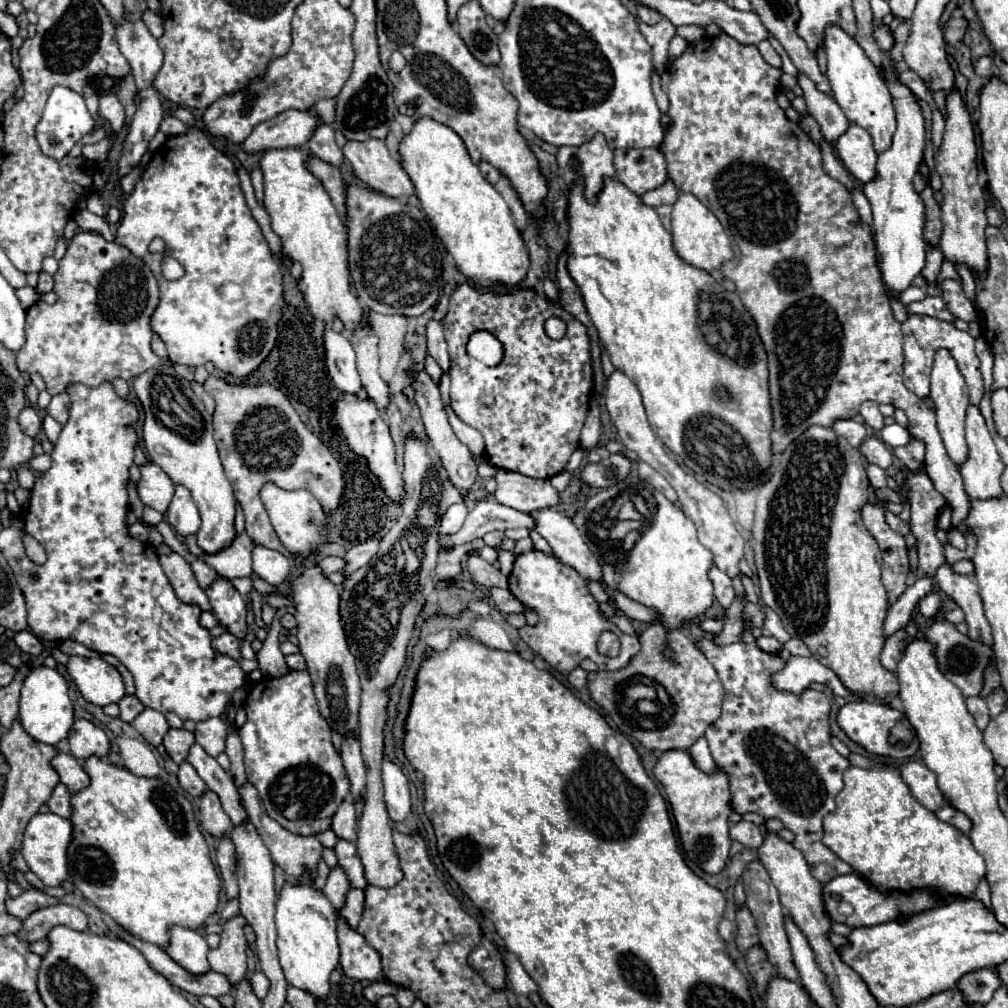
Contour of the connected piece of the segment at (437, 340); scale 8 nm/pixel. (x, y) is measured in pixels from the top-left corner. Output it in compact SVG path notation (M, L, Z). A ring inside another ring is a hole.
M435 319L427 323L427 353L439 363L443 371L449 369L449 355L447 355L447 343L443 337L443 325Z

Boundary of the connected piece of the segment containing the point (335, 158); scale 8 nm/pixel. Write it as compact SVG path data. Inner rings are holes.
M319 125L313 137L307 141L307 147L313 155L317 155L319 159L331 165L341 165L343 161L343 153L335 143L335 131L331 125Z

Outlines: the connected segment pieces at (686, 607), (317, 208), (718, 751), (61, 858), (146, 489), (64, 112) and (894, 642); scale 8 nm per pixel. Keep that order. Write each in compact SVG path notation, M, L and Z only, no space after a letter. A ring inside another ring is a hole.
M627 477L625 481L599 491L587 499L583 509L573 517L573 523L581 531L589 551L597 557L605 587L609 591L621 591L629 599L653 609L657 613L655 619L665 625L667 633L701 617L713 605L713 585L707 577L707 571L713 565L713 555L697 541L693 521L689 521L683 511L673 507L673 503L647 481ZM625 503L633 503L633 507L649 521L647 531L639 535L629 553L625 553L623 547L613 547L611 537Z
M271 149L271 151L263 153L263 159L261 159L263 183L265 183L265 201L263 203L271 217L271 229L281 239L283 255L289 257L291 261L299 261L303 267L303 273L297 279L297 289L303 293L307 311L325 323L333 323L335 319L341 319L343 331L353 333L353 329L361 329L361 317L365 317L365 315L363 315L363 307L361 307L357 295L353 293L353 285L351 285L351 277L349 277L347 229L345 229L337 209L333 207L327 191L323 189L321 181L305 169L307 157L309 157L309 151L305 151L305 149Z
M703 637L703 639L697 643L697 647L705 653L705 657L707 657L707 659L711 661L711 665L717 669L719 679L721 679L721 683L723 683L723 687L725 687L725 701L723 701L721 717L705 731L705 739L707 739L707 743L709 743L709 749L711 749L711 755L713 755L715 763L717 763L717 767L729 777L729 789L731 789L731 797L733 797L735 811L741 813L741 815L747 813L747 811L753 811L753 813L759 813L761 817L777 817L777 819L781 819L783 825L795 833L793 845L803 853L803 857L805 857L805 861L807 861L807 865L809 865L811 875L813 875L819 883L827 883L827 881L831 881L831 879L837 877L837 875L851 873L851 867L849 867L847 863L843 863L831 849L827 849L827 847L821 843L821 839L823 839L823 817L825 817L825 813L833 813L833 809L837 807L837 805L835 805L835 795L841 791L841 785L843 785L841 777L843 777L845 769L849 767L849 761L847 761L845 757L841 757L841 755L835 751L835 747L831 745L831 741L829 741L829 739L831 739L831 735L829 735L829 709L831 709L829 697L827 697L823 691L805 691L805 693L801 693L801 695L793 695L793 693L783 693L783 691L773 689L773 687L769 685L769 675L775 673L775 671L779 671L779 669L783 667L785 661L783 661L779 655L763 653L755 643L737 641L737 643L725 645L725 647L721 649L721 647L717 647L709 637Z
M37 813L29 821L29 825L25 829L21 855L27 861L29 869L43 881L43 885L57 887L69 877L69 873L65 873L69 841L71 841L71 821L69 819L63 819L55 813Z
M147 463L141 465L141 477L137 481L137 493L139 499L143 501L143 505L165 513L171 497L173 497L173 481L169 479L169 475L155 463Z
M55 87L51 91L49 99L47 99L43 117L41 117L39 125L37 125L37 141L39 141L45 155L49 155L53 159L61 159L71 151L71 147L83 135L87 135L87 133L91 133L95 129L97 129L97 123L93 121L91 113L87 111L85 99L79 93L75 93L75 91L67 89L67 87Z
M899 629L897 633L893 633L893 637L887 637L885 641L885 649L881 653L881 663L885 665L885 669L889 671L895 671L897 669L897 663L901 661L903 657L903 651L905 651L905 645L911 641L909 633L903 629Z

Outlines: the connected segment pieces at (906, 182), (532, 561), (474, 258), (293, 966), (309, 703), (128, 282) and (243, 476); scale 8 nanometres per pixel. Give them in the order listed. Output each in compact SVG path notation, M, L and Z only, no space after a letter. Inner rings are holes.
M887 71L887 85L893 95L893 105L897 111L897 131L893 135L893 145L879 155L877 161L877 177L863 185L863 193L873 209L873 231L875 231L875 247L881 259L883 285L887 293L899 295L903 289L911 285L911 281L925 267L925 251L927 243L923 239L923 201L913 191L913 177L923 161L925 149L925 127L923 115L917 105L917 97L897 81L895 71Z
M533 549L529 553L523 553L515 559L513 571L509 575L509 591L529 609L535 609L539 615L539 623L535 627L521 627L519 637L535 651L539 653L553 669L567 675L571 669L575 669L583 659L591 659L599 669L603 671L615 671L629 663L629 659L639 651L637 637L621 633L613 623L609 623L601 611L599 603L589 595L585 579L569 565L563 565L555 561L553 557ZM603 631L613 631L621 641L621 653L611 659L605 655L599 655L597 651L597 639Z
M421 117L421 121L415 121L413 129L399 143L399 155L405 173L415 185L415 193L421 201L421 207L431 219L443 245L453 255L459 271L485 287L493 283L517 285L527 275L529 269L527 247L521 239L519 229L513 223L509 205L503 201L499 191L483 177L477 163L471 161L461 137L457 137L457 133L453 133L453 129L449 129L447 125L433 121L433 117Z
M299 877L301 885L285 885L277 899L277 949L279 963L283 967L289 985L311 993L317 1001L325 1001L329 995L329 975L339 965L337 945L337 919L329 899L311 887L313 881Z
M289 671L289 673L283 675L283 677L265 677L265 679L261 679L257 685L251 687L251 691L249 691L249 695L247 695L243 707L245 707L245 711L247 711L247 723L239 729L239 737L241 737L241 741L243 741L243 751L245 751L245 771L247 771L249 783L253 783L258 790L268 816L276 820L283 829L289 829L291 833L297 833L297 835L319 835L319 833L327 831L327 829L331 827L333 813L339 809L341 801L343 801L343 799L347 797L347 793L349 793L349 779L347 779L343 761L341 761L339 753L335 751L335 747L333 747L333 743L331 743L331 729L329 729L329 725L325 723L325 719L319 715L319 709L317 709L317 701L315 701L315 695L313 695L313 685L311 685L309 673L307 673L307 671Z
M81 231L71 239L65 257L59 261L55 277L55 293L59 295L55 305L43 301L31 305L25 321L25 345L17 351L17 367L23 373L39 373L49 393L61 393L71 383L85 383L97 387L117 377L129 381L147 369L159 365L173 365L169 359L161 359L151 349L151 315L157 309L159 287L157 279L145 265L145 261L133 255L127 247L115 241L105 241L97 231Z
M209 375L203 387L215 399L213 427L219 457L223 461L225 475L233 485L235 501L245 513L247 535L251 541L255 545L265 545L269 549L285 553L285 547L281 541L277 541L277 533L273 533L269 515L259 499L261 485L265 485L265 481L273 481L277 487L289 491L309 489L317 501L321 501L331 527L331 517L341 503L345 487L343 473L337 459L329 453L327 445L303 425L285 393L269 383L257 387L233 385L215 375Z

